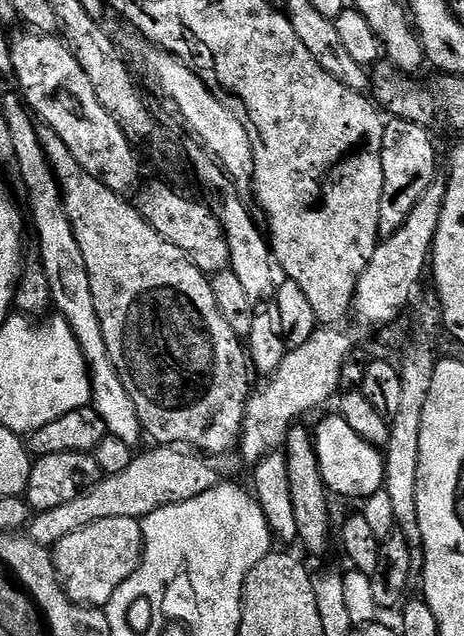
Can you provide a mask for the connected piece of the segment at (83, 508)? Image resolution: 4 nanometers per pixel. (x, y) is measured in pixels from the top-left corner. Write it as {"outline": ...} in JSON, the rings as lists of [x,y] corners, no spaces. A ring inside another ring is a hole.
{"outline":[[[151,447],[148,453],[132,456],[129,467],[125,467],[125,471],[117,471],[116,473],[108,473],[96,483],[93,487],[89,487],[81,495],[77,495],[77,499],[69,499],[69,503],[61,503],[61,507],[53,507],[49,511],[44,513],[36,512],[31,518],[29,526],[29,535],[39,545],[46,545],[48,547],[54,547],[58,545],[61,539],[65,539],[65,535],[73,535],[73,531],[81,531],[81,527],[89,527],[89,523],[97,523],[97,519],[144,519],[150,513],[157,511],[161,507],[169,507],[173,503],[181,503],[185,500],[195,499],[199,495],[205,494],[211,488],[220,484],[221,478],[219,478],[219,469],[214,465],[210,456],[204,455],[199,451],[188,451],[183,447]]]}

